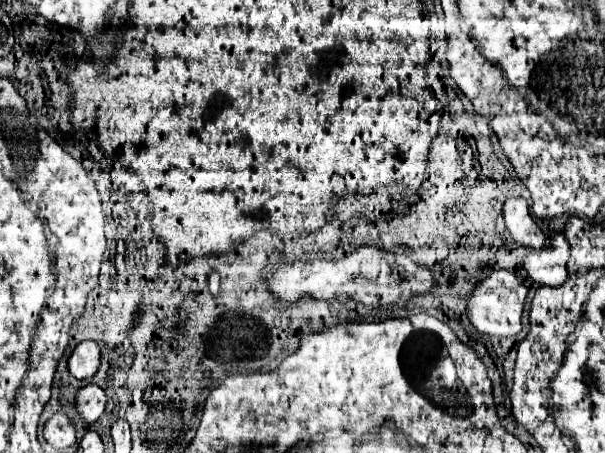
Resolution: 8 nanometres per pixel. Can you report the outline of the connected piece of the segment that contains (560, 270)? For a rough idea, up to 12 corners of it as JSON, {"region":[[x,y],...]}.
{"region":[[558,233],[550,247],[526,255],[524,269],[538,285],[568,275],[570,245]]}

